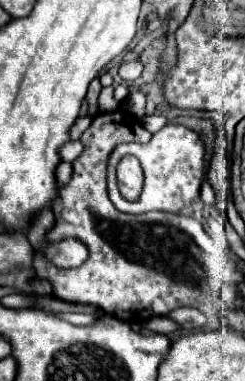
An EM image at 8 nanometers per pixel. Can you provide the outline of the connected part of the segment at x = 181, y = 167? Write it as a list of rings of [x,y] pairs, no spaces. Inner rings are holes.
[[[166,125],[158,133],[152,135],[152,139],[146,145],[130,143],[130,145],[118,145],[108,161],[108,193],[110,201],[116,205],[116,209],[124,213],[146,213],[146,211],[168,211],[178,213],[184,207],[192,205],[200,195],[200,185],[204,177],[204,145],[200,141],[200,135],[184,125]],[[124,155],[134,155],[142,171],[146,175],[144,187],[140,193],[140,199],[126,201],[122,193],[118,191],[116,181],[116,165]]]

